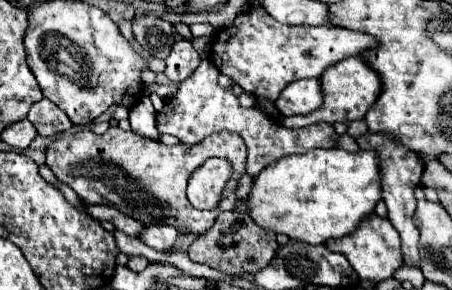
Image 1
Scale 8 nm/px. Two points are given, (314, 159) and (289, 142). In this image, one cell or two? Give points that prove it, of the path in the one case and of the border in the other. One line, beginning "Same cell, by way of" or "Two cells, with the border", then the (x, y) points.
Two cells, with the border (254, 177), (259, 175), (266, 167), (282, 160), (282, 157), (306, 153), (310, 149), (331, 149), (336, 146)

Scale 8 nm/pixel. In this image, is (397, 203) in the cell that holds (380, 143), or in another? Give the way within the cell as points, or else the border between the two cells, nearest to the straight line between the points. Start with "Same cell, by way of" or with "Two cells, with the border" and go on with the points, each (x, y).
Same cell, by way of (392, 172)

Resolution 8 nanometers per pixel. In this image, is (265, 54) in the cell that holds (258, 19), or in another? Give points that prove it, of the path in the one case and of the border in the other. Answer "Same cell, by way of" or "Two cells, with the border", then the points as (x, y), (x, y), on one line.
Same cell, by way of (265, 37)

